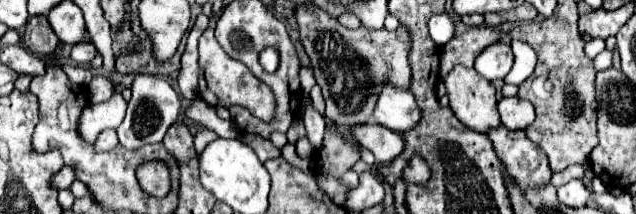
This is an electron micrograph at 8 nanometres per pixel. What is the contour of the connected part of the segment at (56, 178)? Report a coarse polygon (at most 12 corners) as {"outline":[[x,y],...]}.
{"outline":[[62,168],[52,176],[50,186],[54,190],[70,188],[74,172]]}

